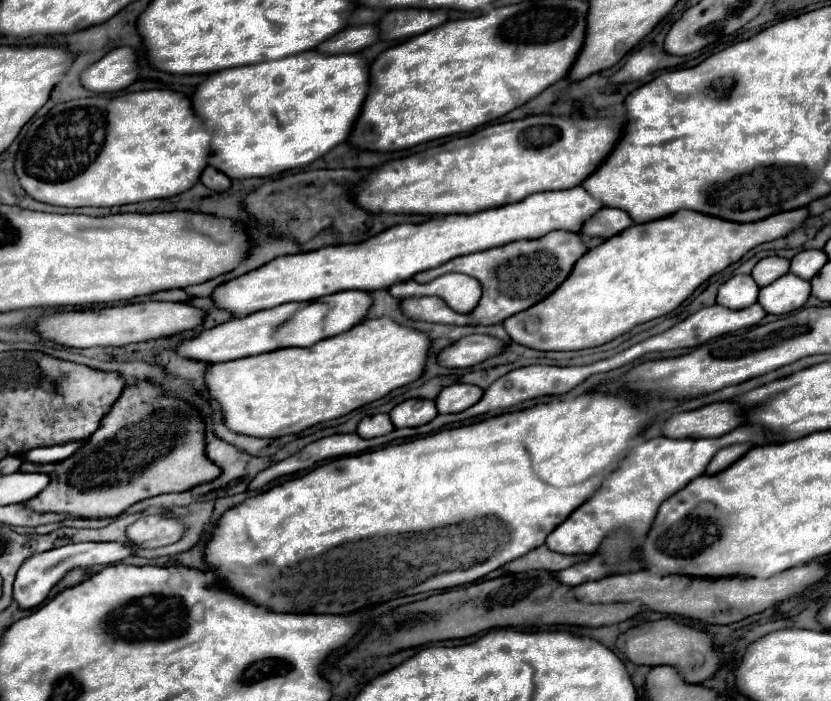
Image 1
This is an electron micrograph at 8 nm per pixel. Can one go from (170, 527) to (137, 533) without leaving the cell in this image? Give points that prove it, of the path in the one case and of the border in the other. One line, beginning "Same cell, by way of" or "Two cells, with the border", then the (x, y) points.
Same cell, by way of (159, 526)

